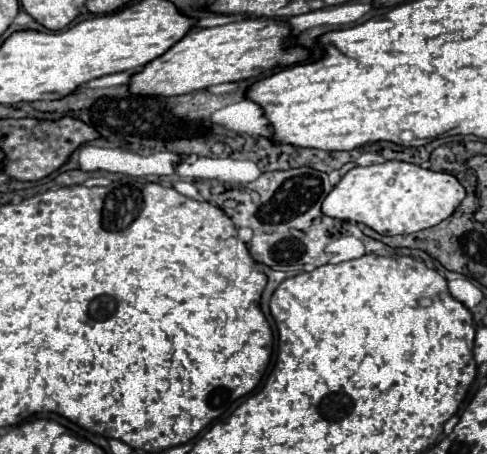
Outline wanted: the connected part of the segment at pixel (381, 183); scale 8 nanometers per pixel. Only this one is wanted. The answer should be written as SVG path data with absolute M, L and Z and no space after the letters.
M390 160L348 170L322 202L322 212L330 218L362 222L378 234L412 234L446 220L464 196L464 186L452 174L432 172L410 162Z

